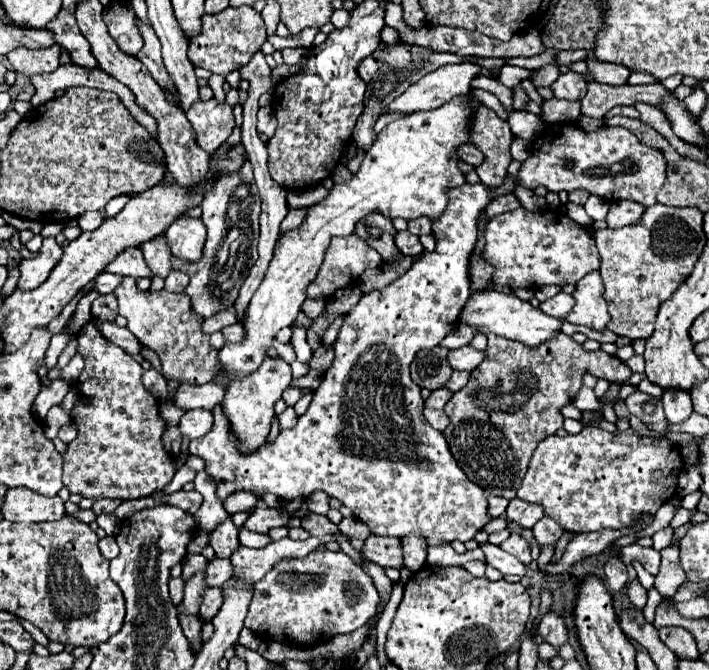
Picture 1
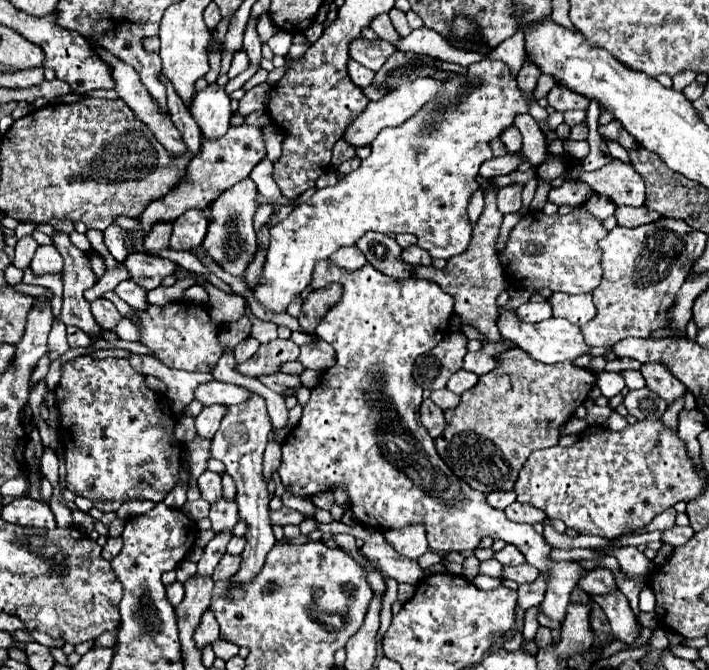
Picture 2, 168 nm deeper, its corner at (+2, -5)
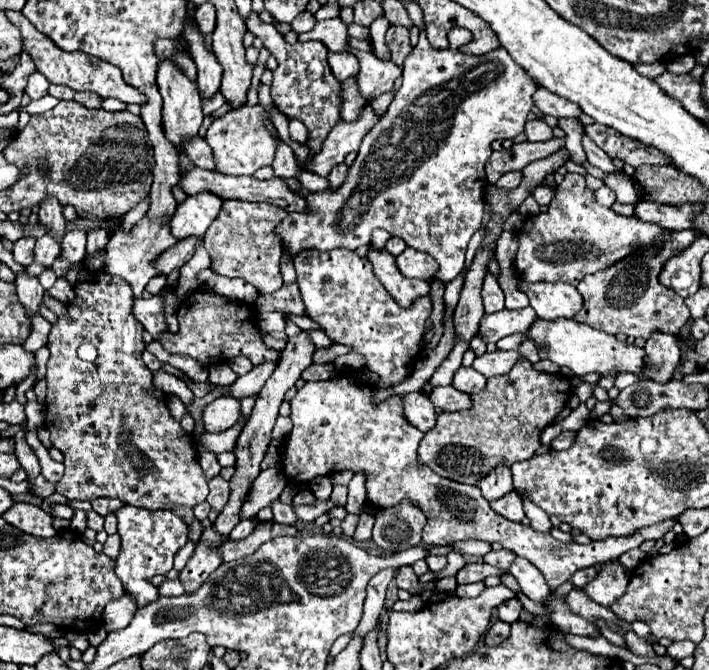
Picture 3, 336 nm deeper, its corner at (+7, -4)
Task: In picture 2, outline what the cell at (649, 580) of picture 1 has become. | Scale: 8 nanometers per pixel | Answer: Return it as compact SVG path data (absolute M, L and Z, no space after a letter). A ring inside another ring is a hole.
M644 587L642 593L640 593L640 611L644 611L644 613L654 611L654 605L656 605L654 593L652 593L648 587Z

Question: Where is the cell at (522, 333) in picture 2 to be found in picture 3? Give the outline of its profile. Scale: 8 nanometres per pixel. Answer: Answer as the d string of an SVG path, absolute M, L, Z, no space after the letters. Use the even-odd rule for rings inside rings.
M557 318L557 320L535 320L533 326L525 332L529 340L535 342L535 346L541 346L547 352L547 358L555 362L557 366L571 368L577 376L585 376L589 372L597 372L601 376L607 374L621 374L621 372L633 372L641 374L643 370L643 348L635 348L633 344L625 344L617 340L615 336L609 336L601 330L593 330L591 326L579 324L569 318Z

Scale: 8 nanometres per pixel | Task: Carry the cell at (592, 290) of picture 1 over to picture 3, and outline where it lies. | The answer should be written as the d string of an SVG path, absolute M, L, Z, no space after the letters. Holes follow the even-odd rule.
M519 280L517 288L529 296L537 318L543 320L555 320L557 316L573 318L583 308L583 296L569 284L525 284Z

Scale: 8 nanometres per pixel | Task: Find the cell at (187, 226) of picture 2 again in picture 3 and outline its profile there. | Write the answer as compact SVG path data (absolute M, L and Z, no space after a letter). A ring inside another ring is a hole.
M209 192L187 196L185 202L177 206L177 212L171 218L171 234L177 240L189 236L203 236L217 216L223 200Z

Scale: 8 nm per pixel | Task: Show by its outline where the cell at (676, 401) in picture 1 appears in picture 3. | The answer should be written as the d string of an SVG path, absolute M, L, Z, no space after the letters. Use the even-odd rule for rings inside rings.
M653 336L653 340L645 342L645 370L641 374L647 380L667 384L673 380L673 372L679 360L681 358L675 336Z

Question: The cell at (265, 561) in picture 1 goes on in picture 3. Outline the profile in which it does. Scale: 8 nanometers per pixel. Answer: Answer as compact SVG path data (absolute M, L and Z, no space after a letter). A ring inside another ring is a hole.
M243 520L243 522L239 522L239 524L233 528L231 540L243 540L243 538L247 538L251 532L253 532L253 522L251 522L251 520Z

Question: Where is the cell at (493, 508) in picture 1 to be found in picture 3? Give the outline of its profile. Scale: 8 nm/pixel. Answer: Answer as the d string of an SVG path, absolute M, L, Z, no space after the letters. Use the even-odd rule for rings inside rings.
M497 468L497 472L491 472L485 480L479 484L481 494L485 500L493 502L503 498L513 490L513 480L511 480L511 470L509 468Z

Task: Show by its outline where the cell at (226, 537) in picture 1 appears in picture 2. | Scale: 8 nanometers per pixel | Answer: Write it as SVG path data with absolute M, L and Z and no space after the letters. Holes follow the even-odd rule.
M222 497L216 503L212 503L210 519L212 519L212 529L216 533L224 531L224 529L232 529L238 523L238 505L234 505L234 501L226 501Z

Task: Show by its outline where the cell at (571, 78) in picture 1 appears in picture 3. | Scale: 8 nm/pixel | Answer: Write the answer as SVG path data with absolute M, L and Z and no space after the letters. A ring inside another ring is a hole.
M541 86L533 94L533 102L543 114L551 114L555 118L561 118L561 116L579 118L581 116L581 108L577 108L577 104L573 104L573 102L549 92L547 88L541 88Z

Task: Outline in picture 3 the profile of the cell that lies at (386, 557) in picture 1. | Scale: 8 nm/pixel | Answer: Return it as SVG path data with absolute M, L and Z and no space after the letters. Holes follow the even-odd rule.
M401 566L401 568L397 570L395 582L397 582L399 588L409 590L411 594L417 594L417 592L419 592L419 582L417 582L417 576L415 576L415 572L413 572L411 566Z

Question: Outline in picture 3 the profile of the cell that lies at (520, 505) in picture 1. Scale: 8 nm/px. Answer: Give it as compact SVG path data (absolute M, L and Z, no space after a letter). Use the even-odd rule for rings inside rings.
M515 490L509 492L509 496L503 496L501 500L491 502L491 506L493 506L493 510L495 510L497 514L501 514L503 518L507 518L507 520L511 520L511 522L521 522L521 520L525 518L523 500L521 500L521 496L519 496Z

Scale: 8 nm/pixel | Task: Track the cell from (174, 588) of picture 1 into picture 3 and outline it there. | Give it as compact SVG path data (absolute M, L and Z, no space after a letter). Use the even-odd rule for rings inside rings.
M165 580L165 582L159 586L159 594L161 594L161 596L181 596L181 594L183 594L181 582L179 582L179 580Z

